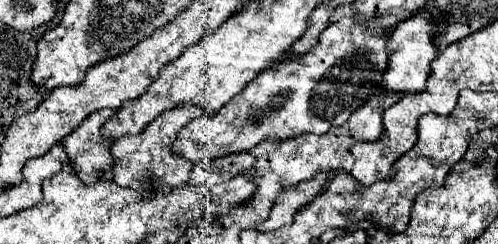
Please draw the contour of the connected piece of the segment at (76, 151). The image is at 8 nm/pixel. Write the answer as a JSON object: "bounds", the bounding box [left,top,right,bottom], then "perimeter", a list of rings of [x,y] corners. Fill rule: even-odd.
{"bounds":[60,110,114,186],"perimeter":[[[100,110],[90,114],[76,130],[60,140],[76,176],[86,186],[98,182],[100,172],[110,178],[110,146],[102,146],[100,140],[102,122],[106,122],[110,114],[114,114],[114,110]]]}

